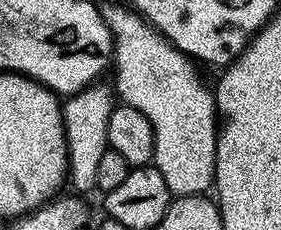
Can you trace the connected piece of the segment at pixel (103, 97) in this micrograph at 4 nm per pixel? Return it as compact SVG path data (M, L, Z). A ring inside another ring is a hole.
M95 84L87 86L78 94L69 95L62 102L62 123L66 132L66 151L70 168L68 182L78 190L91 190L96 187L96 171L100 165L100 156L107 150L108 116L112 116L116 105L116 94L109 85Z

